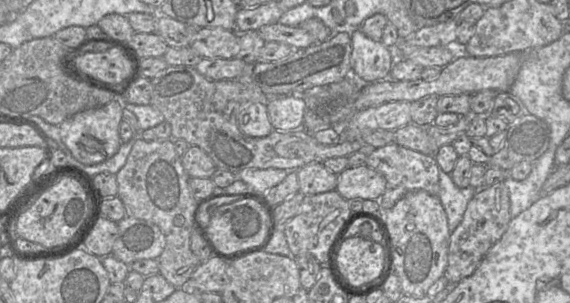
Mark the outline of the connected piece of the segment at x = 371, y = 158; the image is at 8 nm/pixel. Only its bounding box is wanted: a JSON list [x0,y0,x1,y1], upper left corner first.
[365,143,439,211]

